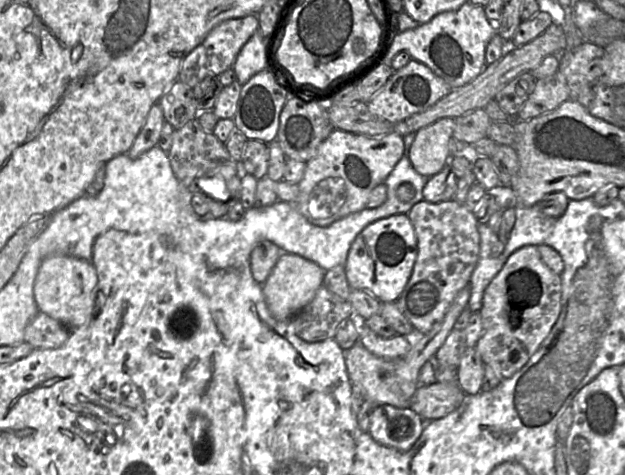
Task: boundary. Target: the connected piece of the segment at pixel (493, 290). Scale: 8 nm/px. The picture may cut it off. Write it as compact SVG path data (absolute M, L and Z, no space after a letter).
M528 245L513 252L501 270L484 290L479 310L482 334L475 345L484 365L492 367L502 379L511 377L520 370L538 350L557 322L561 311L561 275L555 274L543 262L538 247Z

